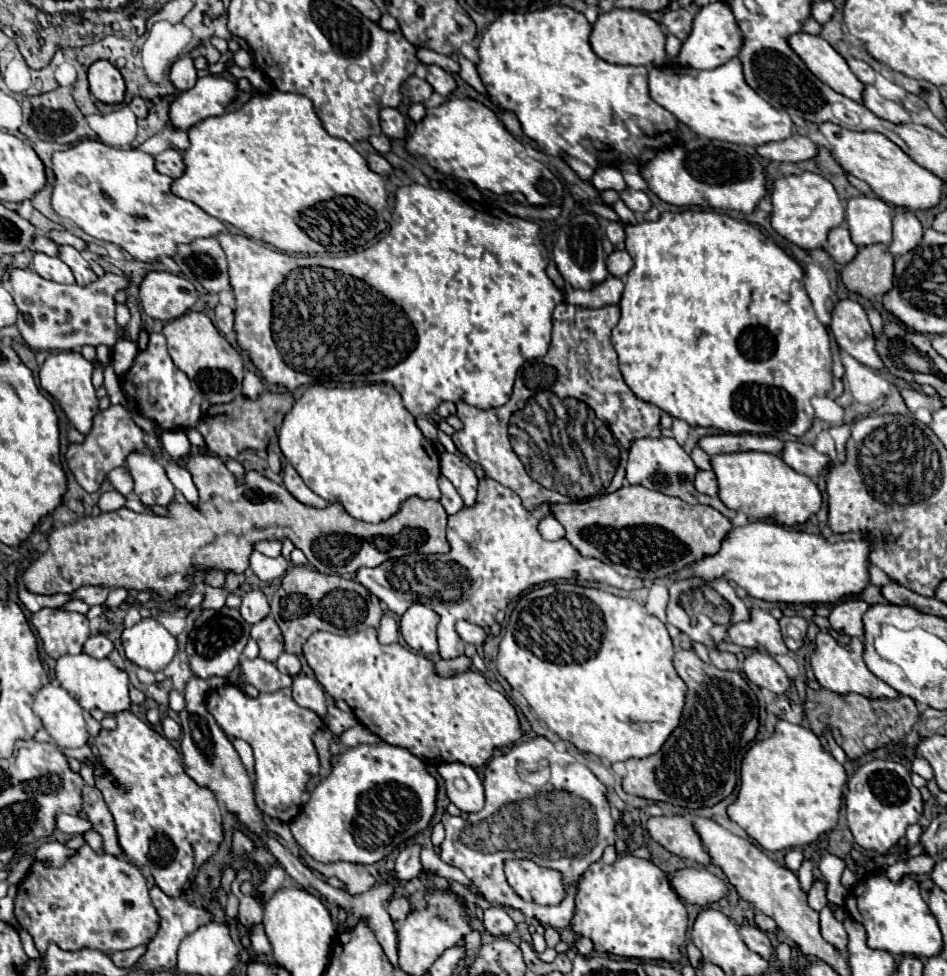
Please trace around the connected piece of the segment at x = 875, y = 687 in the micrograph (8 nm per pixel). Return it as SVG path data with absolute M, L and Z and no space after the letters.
M821 630L815 638L817 642L817 650L813 652L811 656L811 668L815 672L815 678L817 682L823 686L823 688L829 688L837 694L847 694L847 692L857 692L857 694L863 694L871 700L875 698L897 698L897 690L893 690L889 684L885 684L883 680L879 680L869 668L867 664L863 662L863 642L859 638L851 638L849 642L849 648L841 648L831 636L829 632Z

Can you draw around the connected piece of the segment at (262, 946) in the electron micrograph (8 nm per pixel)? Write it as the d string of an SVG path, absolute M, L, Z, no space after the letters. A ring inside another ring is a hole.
M263 922L251 926L251 946L253 946L253 950L255 950L257 954L269 954L269 952L271 952L271 944L269 944L269 940L267 940Z

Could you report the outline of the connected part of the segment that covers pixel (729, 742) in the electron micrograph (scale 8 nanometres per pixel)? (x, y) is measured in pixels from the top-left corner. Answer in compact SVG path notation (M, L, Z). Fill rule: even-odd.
M677 650L673 666L687 684L681 722L657 754L625 762L627 776L623 778L623 790L683 808L713 806L727 798L737 784L741 756L759 726L757 698L739 672L719 670L699 660L691 650Z

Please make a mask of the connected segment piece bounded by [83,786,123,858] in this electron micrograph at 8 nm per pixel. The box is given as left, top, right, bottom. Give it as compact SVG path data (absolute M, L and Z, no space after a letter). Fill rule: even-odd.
M95 786L83 788L83 812L85 812L85 818L91 822L93 832L97 832L103 838L103 850L111 856L123 858L123 850L117 840L115 820L109 812L101 792Z

